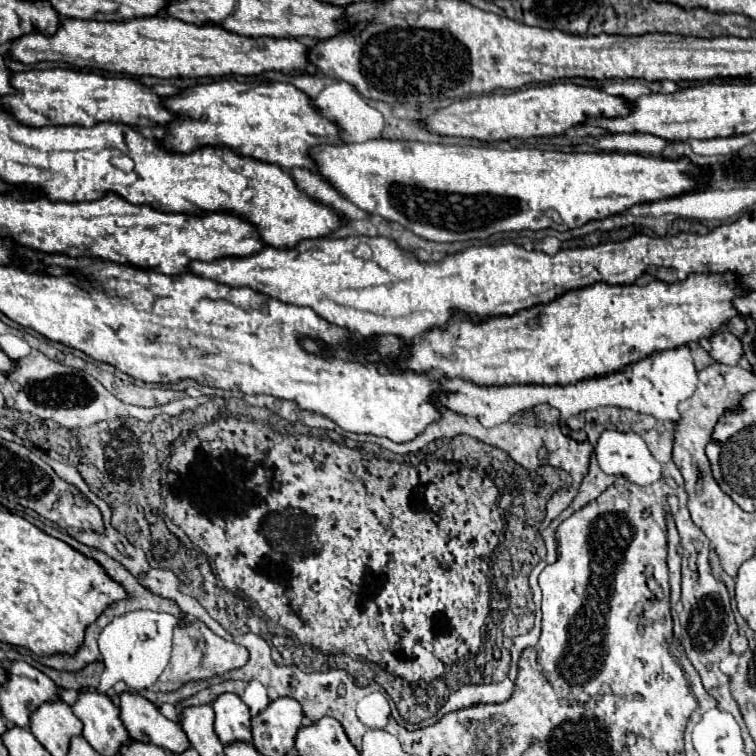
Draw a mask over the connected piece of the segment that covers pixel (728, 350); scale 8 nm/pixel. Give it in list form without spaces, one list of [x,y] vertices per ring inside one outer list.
[[[725,328],[719,330],[717,334],[713,334],[713,336],[709,338],[709,344],[711,344],[711,350],[709,350],[711,358],[717,360],[717,362],[721,362],[721,364],[733,366],[733,364],[739,362],[741,354],[743,354],[743,348],[741,348],[739,338],[733,336],[733,334],[731,334],[729,330],[725,330]]]

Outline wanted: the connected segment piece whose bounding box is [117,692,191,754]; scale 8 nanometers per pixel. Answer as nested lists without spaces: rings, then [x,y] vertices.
[[[125,692],[117,698],[117,706],[121,710],[125,728],[135,740],[155,744],[171,754],[183,752],[183,748],[191,748],[187,734],[183,728],[179,728],[179,722],[165,718],[159,708],[147,698]]]

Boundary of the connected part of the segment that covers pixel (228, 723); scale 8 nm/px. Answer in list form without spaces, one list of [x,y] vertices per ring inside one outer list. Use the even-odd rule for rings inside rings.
[[[223,694],[213,704],[215,732],[223,744],[251,742],[251,714],[235,694]]]

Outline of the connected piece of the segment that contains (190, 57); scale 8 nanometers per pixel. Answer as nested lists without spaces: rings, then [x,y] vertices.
[[[151,16],[151,18],[135,18],[129,22],[95,22],[95,20],[71,20],[63,18],[57,34],[43,36],[39,32],[21,36],[11,42],[11,56],[25,64],[35,64],[41,60],[47,62],[67,62],[77,68],[97,68],[115,74],[129,76],[159,76],[159,78],[223,78],[229,74],[239,76],[257,76],[267,70],[279,72],[307,72],[309,66],[309,48],[305,40],[297,38],[245,38],[223,30],[219,26],[195,26],[183,20],[175,20],[173,16]]]

